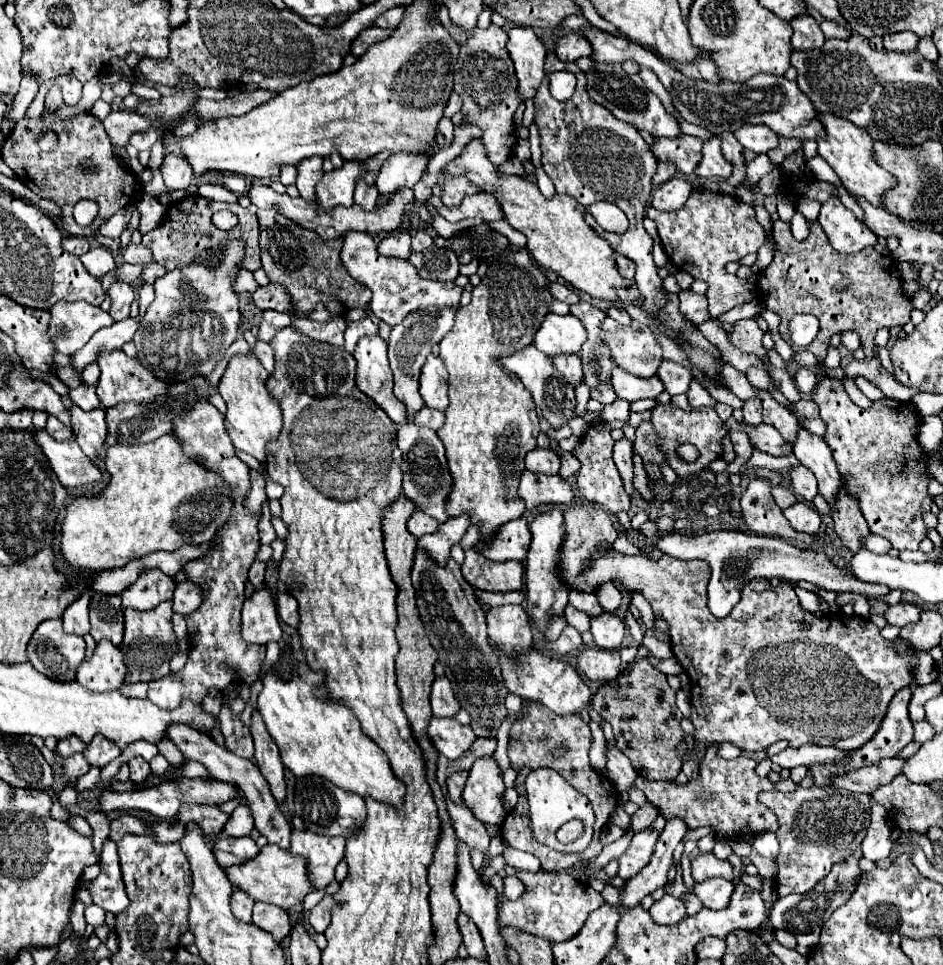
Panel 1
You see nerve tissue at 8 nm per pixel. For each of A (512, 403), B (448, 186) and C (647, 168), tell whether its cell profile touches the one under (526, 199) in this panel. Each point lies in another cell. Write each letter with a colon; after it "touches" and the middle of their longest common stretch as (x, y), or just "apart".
A: touches (533, 259)
B: touches (464, 177)
C: touches (596, 232)

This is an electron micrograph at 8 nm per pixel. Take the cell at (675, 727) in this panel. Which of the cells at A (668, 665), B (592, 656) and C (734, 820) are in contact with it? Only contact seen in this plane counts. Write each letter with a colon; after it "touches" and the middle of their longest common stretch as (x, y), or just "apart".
A: touches (654, 665)
B: touches (617, 676)
C: touches (655, 780)

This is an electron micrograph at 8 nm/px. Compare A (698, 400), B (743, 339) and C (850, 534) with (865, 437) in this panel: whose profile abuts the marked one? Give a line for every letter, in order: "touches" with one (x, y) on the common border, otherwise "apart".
A: apart
B: apart
C: touches (858, 506)

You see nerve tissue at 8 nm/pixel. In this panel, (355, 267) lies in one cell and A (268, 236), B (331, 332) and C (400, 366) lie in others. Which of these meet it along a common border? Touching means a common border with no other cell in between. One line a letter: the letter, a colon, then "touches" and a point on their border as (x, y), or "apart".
A: touches (352, 275)
B: apart
C: touches (423, 309)

